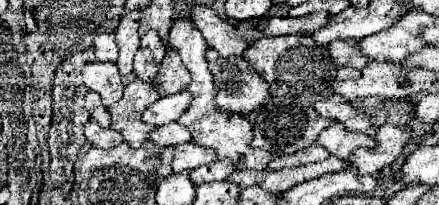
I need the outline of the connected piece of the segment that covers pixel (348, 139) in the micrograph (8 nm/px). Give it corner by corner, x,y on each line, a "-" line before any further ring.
335,121
325,131
321,131
315,143
339,159
349,159
349,155
359,147
365,147
365,149
375,147
375,139
369,133
343,131
343,127
339,127
339,123

